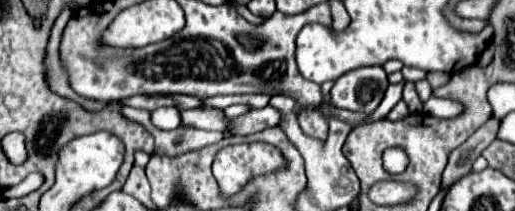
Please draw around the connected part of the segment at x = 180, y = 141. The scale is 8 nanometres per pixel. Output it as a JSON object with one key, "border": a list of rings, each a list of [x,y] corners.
{"border":[[[125,108],[123,114],[135,114],[135,120],[141,122],[151,136],[155,138],[153,156],[179,156],[183,152],[199,150],[203,146],[209,146],[213,142],[219,142],[223,138],[221,132],[207,132],[207,130],[193,130],[187,126],[179,126],[177,130],[157,130],[153,122],[149,122],[151,112],[137,110],[137,108]]]}

